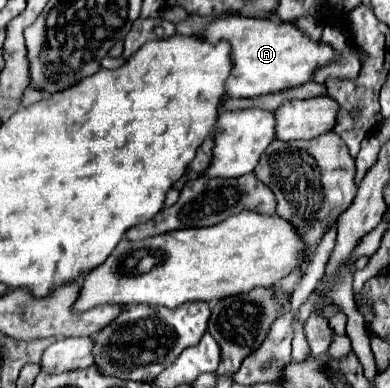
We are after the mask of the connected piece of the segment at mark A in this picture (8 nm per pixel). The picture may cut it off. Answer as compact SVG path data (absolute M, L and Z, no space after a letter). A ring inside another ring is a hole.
M225 16L215 18L203 32L199 32L201 40L209 40L217 44L219 40L227 40L231 44L231 60L233 72L227 80L225 94L231 98L251 98L261 94L279 92L291 86L305 84L311 80L311 72L315 66L323 66L331 62L337 54L327 44L319 44L309 40L299 28L291 22L283 22L279 18L243 18L243 16Z

